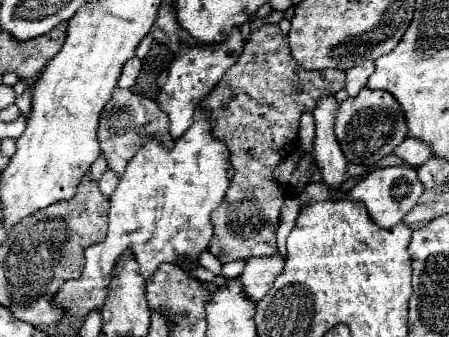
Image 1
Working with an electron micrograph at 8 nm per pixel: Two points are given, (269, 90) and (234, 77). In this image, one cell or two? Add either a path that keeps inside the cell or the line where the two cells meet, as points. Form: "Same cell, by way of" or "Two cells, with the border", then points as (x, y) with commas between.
Same cell, by way of (249, 88)

